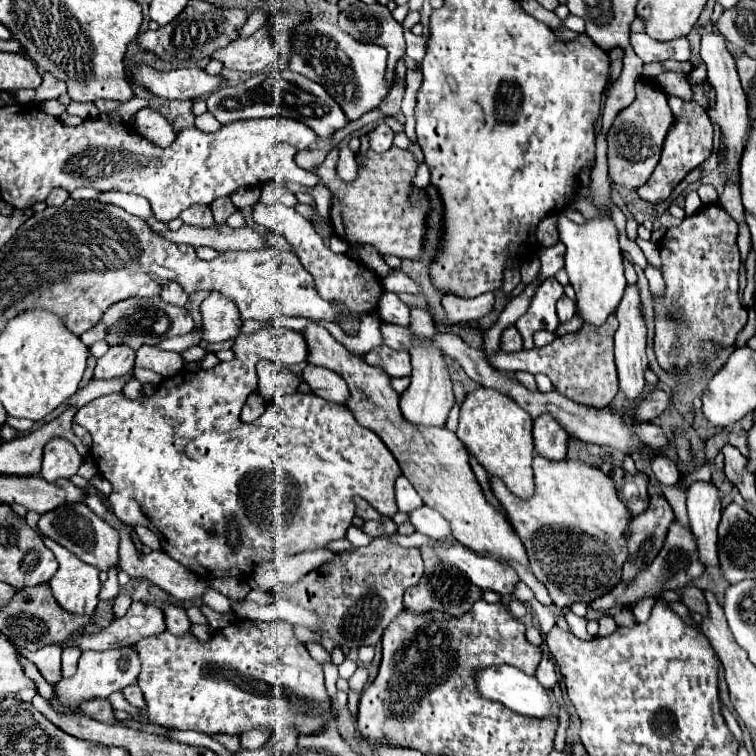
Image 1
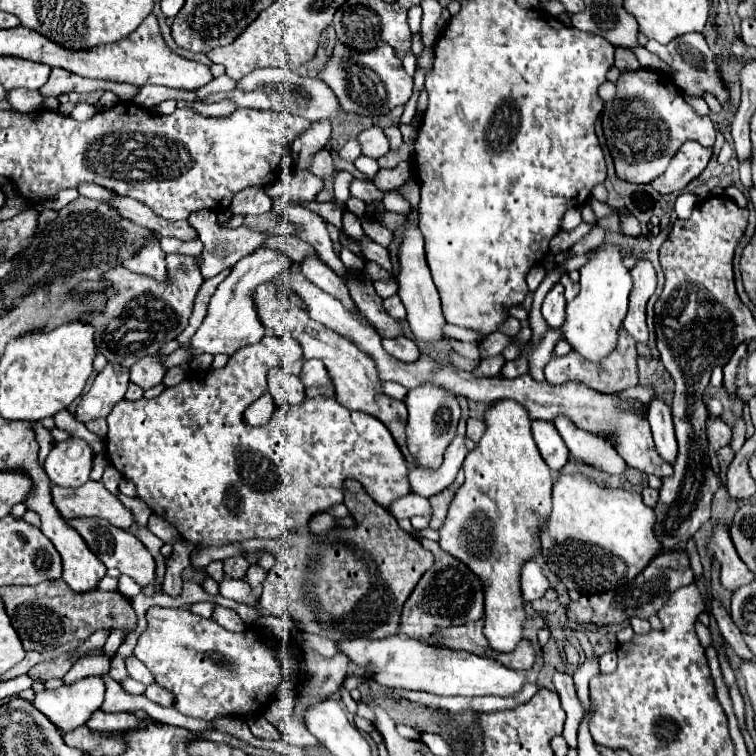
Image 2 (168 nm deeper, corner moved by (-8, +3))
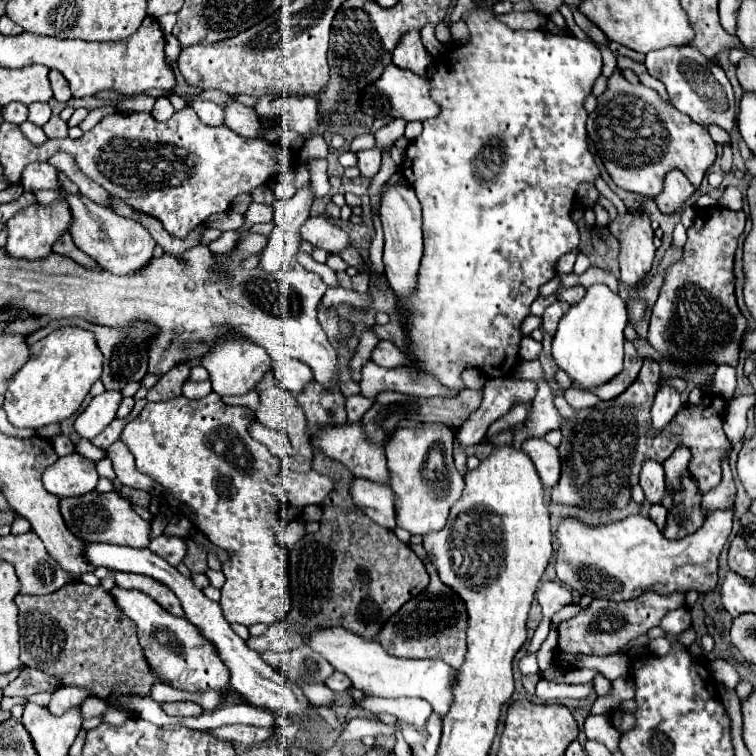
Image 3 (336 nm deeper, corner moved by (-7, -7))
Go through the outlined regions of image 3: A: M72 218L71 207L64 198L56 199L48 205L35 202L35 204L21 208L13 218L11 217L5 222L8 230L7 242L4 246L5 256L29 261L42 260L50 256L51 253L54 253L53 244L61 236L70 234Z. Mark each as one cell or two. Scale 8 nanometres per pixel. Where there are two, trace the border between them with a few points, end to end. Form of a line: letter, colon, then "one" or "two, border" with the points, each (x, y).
A: one

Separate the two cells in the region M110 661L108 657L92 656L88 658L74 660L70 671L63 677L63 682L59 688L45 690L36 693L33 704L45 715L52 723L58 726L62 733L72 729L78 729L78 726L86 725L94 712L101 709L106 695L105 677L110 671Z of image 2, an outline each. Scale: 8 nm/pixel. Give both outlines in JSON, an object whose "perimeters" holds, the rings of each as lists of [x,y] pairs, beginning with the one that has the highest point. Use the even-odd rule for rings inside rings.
{"perimeters":[[[[92,656],[88,658],[74,660],[70,671],[63,677],[63,682],[72,684],[82,678],[87,678],[95,675],[107,676],[110,671],[110,661],[108,657]]],[[[95,675],[82,678],[72,684],[61,684],[59,688],[45,690],[36,693],[33,704],[45,715],[52,723],[58,726],[62,733],[72,729],[78,729],[78,726],[86,725],[94,712],[101,709],[106,695],[105,675]]]]}

